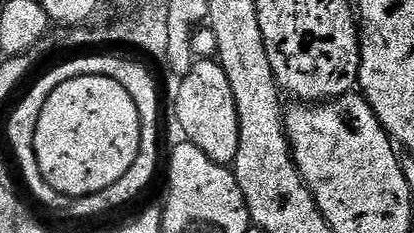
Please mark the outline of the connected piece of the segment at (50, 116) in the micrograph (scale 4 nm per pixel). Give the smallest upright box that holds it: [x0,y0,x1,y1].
[35,75,140,199]

